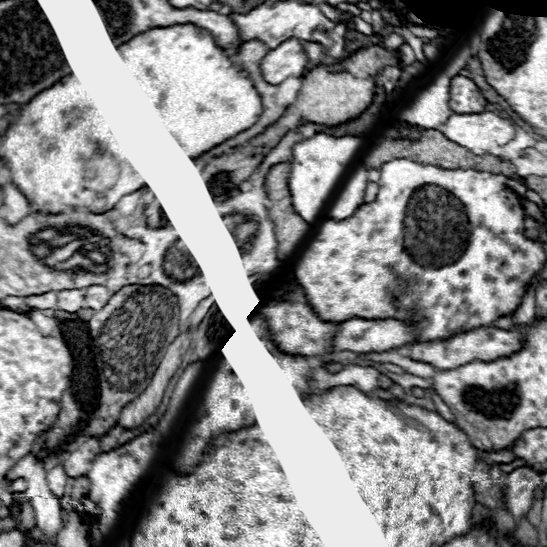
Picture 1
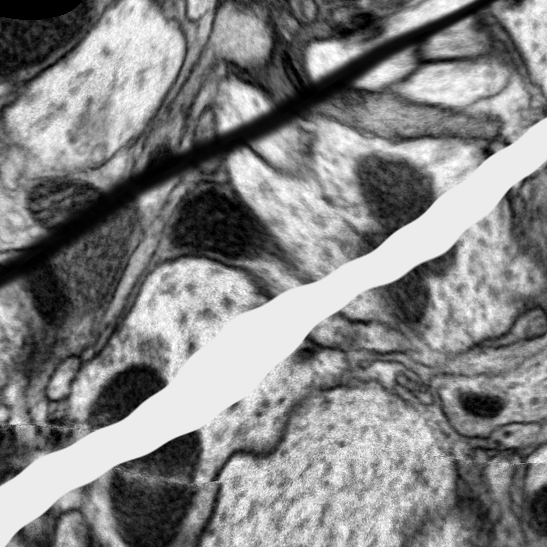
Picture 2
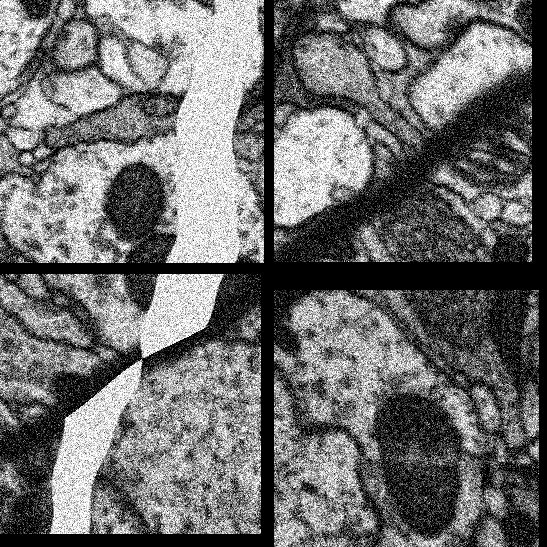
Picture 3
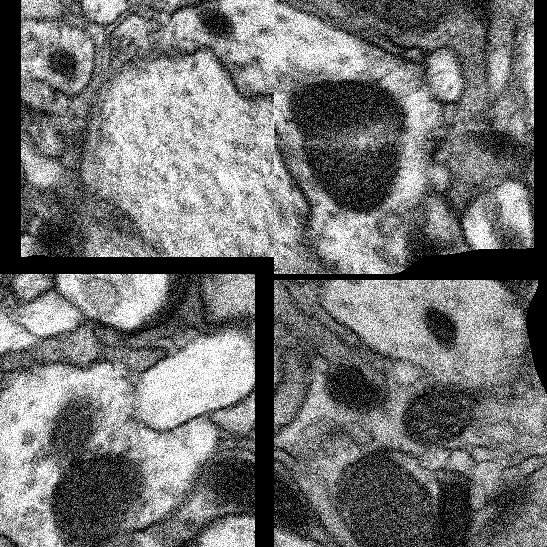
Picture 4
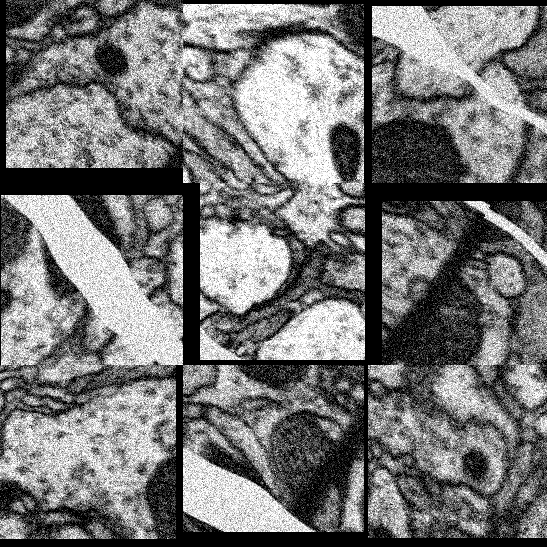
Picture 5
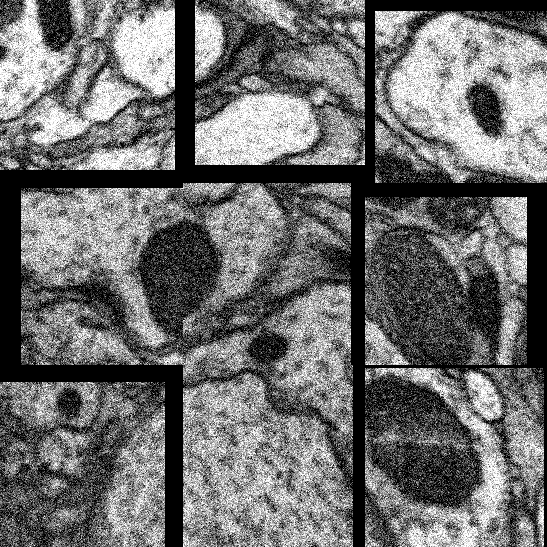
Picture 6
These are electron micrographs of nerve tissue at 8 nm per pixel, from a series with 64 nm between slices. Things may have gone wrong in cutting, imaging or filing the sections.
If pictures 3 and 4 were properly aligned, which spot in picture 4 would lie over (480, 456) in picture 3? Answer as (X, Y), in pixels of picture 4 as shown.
(426, 130)

